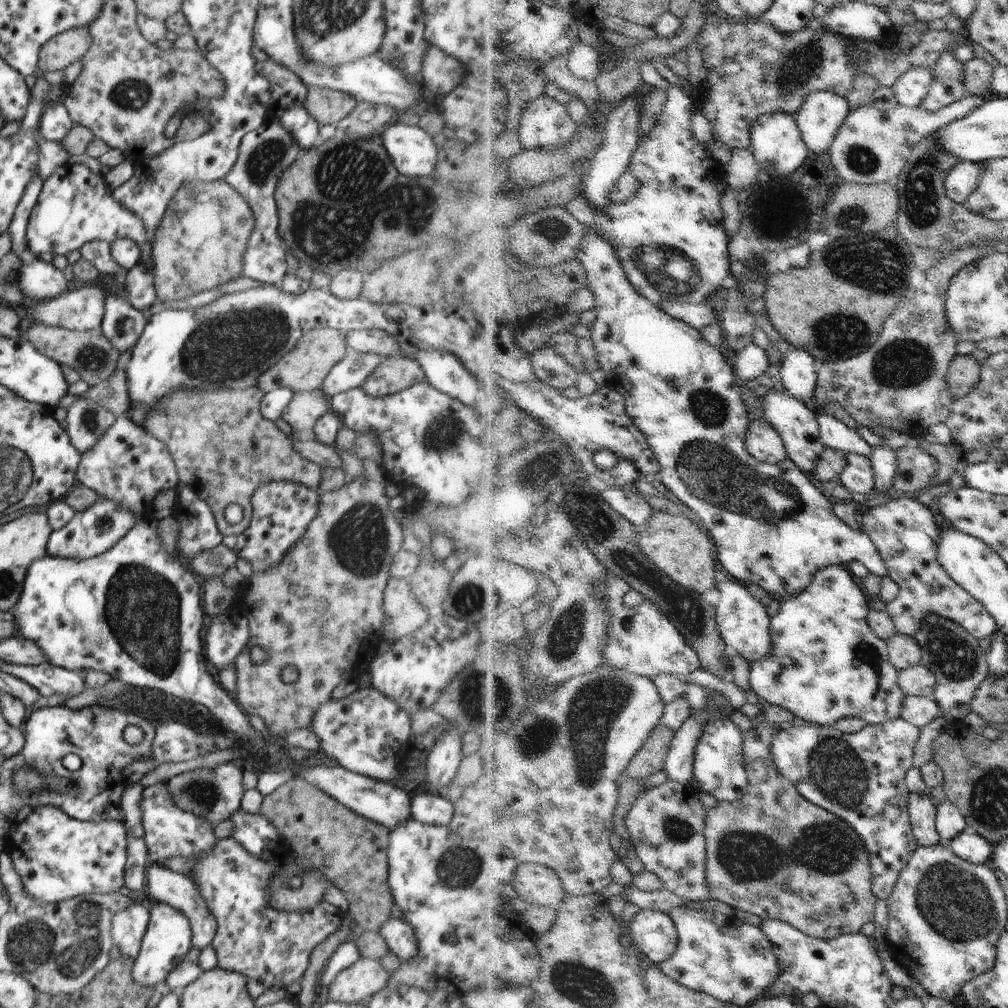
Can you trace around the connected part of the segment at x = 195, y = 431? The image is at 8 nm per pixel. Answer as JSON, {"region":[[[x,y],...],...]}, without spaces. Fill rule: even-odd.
{"region":[[[252,386],[244,390],[222,389],[214,392],[182,390],[166,396],[144,418],[144,427],[166,444],[175,460],[179,482],[191,487],[215,514],[218,530],[223,535],[239,535],[252,518],[252,494],[266,482],[294,482],[321,492],[322,469],[303,458],[274,421],[262,417],[260,403],[264,390]],[[236,502],[243,510],[240,524],[230,526],[224,520],[224,508]]]}

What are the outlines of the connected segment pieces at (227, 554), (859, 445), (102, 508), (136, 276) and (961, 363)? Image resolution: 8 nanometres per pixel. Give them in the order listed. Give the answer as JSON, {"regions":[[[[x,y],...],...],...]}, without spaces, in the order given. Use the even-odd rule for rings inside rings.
{"regions":[[[[220,543],[220,546],[216,546],[208,552],[200,552],[196,558],[192,559],[190,564],[192,564],[192,570],[203,576],[205,580],[220,579],[226,574],[228,568],[235,565],[236,559],[235,550]]],[[[819,411],[818,415],[820,428],[823,429],[823,443],[827,445],[827,448],[848,453],[857,452],[872,458],[874,446],[862,438],[857,430],[823,411]]],[[[98,495],[96,502],[88,510],[75,512],[74,518],[67,522],[62,528],[52,531],[47,540],[47,553],[58,558],[73,558],[84,560],[94,558],[110,550],[117,542],[120,542],[130,529],[136,524],[138,516],[128,510],[120,508],[114,500],[108,500]]],[[[136,262],[136,266],[128,270],[125,282],[128,302],[146,315],[157,300],[153,272],[144,266],[144,262]]],[[[972,354],[956,355],[949,369],[949,387],[952,396],[961,399],[974,390],[976,384],[980,382],[980,367]]]]}

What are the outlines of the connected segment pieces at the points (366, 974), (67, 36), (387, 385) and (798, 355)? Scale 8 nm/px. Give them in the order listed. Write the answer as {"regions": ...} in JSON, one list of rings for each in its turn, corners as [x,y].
{"regions":[[[[360,957],[352,966],[345,968],[330,982],[328,1000],[344,1004],[367,1003],[377,992],[388,984],[389,972],[382,967],[378,957]]],[[[88,27],[72,28],[53,36],[42,48],[38,59],[39,73],[65,70],[78,62],[92,46]]],[[[397,353],[385,357],[363,382],[366,394],[378,398],[410,388],[416,382],[426,381],[419,362],[406,354]]],[[[795,348],[788,353],[782,369],[783,382],[789,392],[807,405],[815,406],[816,390],[818,390],[818,368],[820,360],[806,348]]]]}

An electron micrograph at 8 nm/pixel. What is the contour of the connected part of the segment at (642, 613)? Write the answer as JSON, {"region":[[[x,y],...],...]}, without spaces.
{"region":[[[610,571],[608,596],[612,598],[610,604],[612,604],[614,618],[612,618],[612,640],[604,656],[606,665],[624,668],[628,672],[650,676],[652,679],[664,673],[686,678],[702,667],[699,652],[696,652],[694,646],[688,642],[684,633],[680,632],[675,621],[658,608],[658,604],[654,604],[645,596],[646,600],[638,607],[630,608],[626,604],[626,594],[630,589],[627,580]]]}

